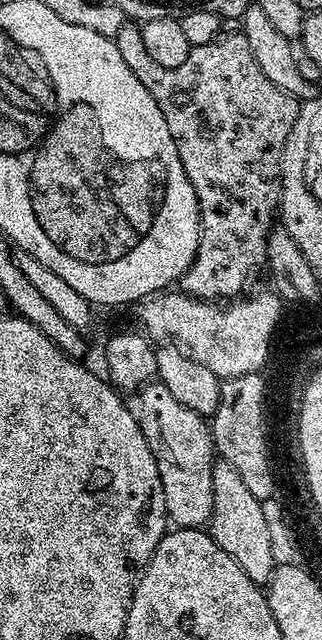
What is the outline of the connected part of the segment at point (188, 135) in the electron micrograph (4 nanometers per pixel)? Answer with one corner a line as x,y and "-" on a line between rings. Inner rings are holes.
125,21
124,26
117,32
114,39
122,60
126,60
130,72
134,72
134,76
138,76
138,80
142,84
142,88
146,88
146,92
150,92
150,96
154,96
154,104
158,104
158,108
162,112
162,116
166,120
166,128
170,132
170,136
174,140
174,144
178,148
178,156
182,160
182,168
186,168
186,176
190,180
190,184
194,184
194,192
198,196
198,208
200,209
200,243
198,244
198,252
196,259
190,264
190,268
184,277
180,279
178,286
183,293
188,294
191,298
203,298
205,300
232,300
241,293
240,290
248,282
252,270
256,270
259,266
263,267
268,260
266,252
266,244
268,243
268,233
274,229
275,220
278,218
280,208
280,184
281,170
280,165
283,160
283,149
286,148
287,137
290,136
291,129
294,128
295,120
300,112
301,103
291,95
286,93
282,88
278,88
274,83
266,78
266,73
258,66
257,60
254,58
254,52
251,51
250,43
247,40
243,29
236,30
225,29
221,31
220,37
212,41
210,44
193,47
190,55
187,56
185,63
178,65
176,68
162,68
162,64
157,62
146,53
146,48
142,44
142,32
140,26
135,21

